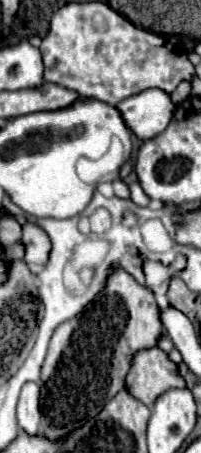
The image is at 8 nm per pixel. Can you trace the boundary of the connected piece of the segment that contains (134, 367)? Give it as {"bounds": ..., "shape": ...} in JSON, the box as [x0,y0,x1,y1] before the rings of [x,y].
{"bounds":[125,347,185,407],"shape":[[[155,347],[141,349],[131,357],[125,385],[135,399],[151,407],[161,393],[173,387],[185,387],[185,381],[179,375],[177,365],[167,359],[167,353],[161,347]]]}

